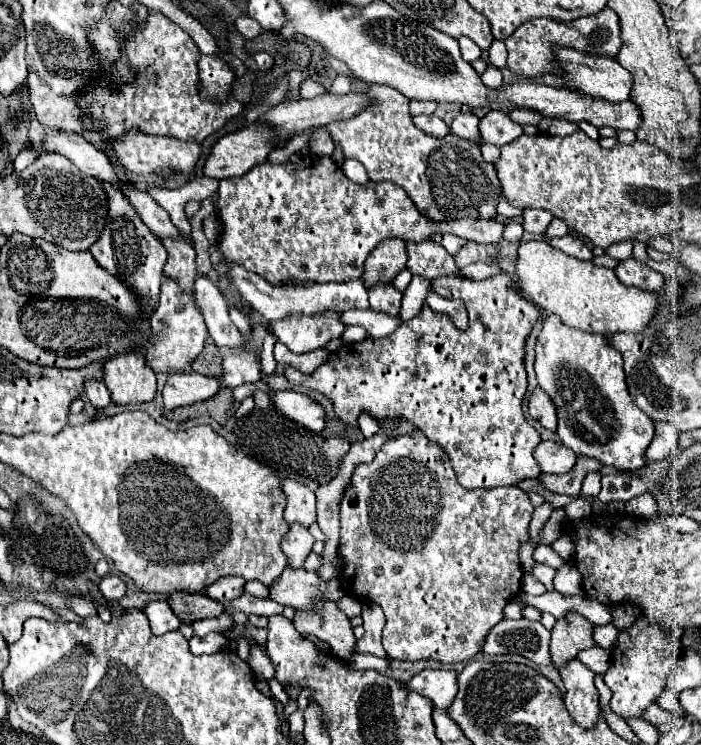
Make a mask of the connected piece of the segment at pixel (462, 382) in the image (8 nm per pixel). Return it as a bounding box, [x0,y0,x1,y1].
[284,273,544,489]

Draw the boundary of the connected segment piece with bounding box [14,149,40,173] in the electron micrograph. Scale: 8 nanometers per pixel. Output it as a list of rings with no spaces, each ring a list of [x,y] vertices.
[[[30,149],[30,151],[22,151],[16,161],[14,161],[14,173],[20,173],[22,169],[26,169],[30,165],[30,161],[34,161],[40,153],[36,149]]]

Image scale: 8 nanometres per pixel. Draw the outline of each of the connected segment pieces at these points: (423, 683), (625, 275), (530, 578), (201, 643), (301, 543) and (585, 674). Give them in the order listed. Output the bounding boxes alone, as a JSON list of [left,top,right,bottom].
[[402,669,458,709],[614,257,664,293],[522,575,546,595],[188,633,228,655],[280,523,314,569],[560,659,600,729]]

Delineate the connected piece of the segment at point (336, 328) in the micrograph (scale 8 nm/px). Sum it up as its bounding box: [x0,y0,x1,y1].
[272,315,346,353]

